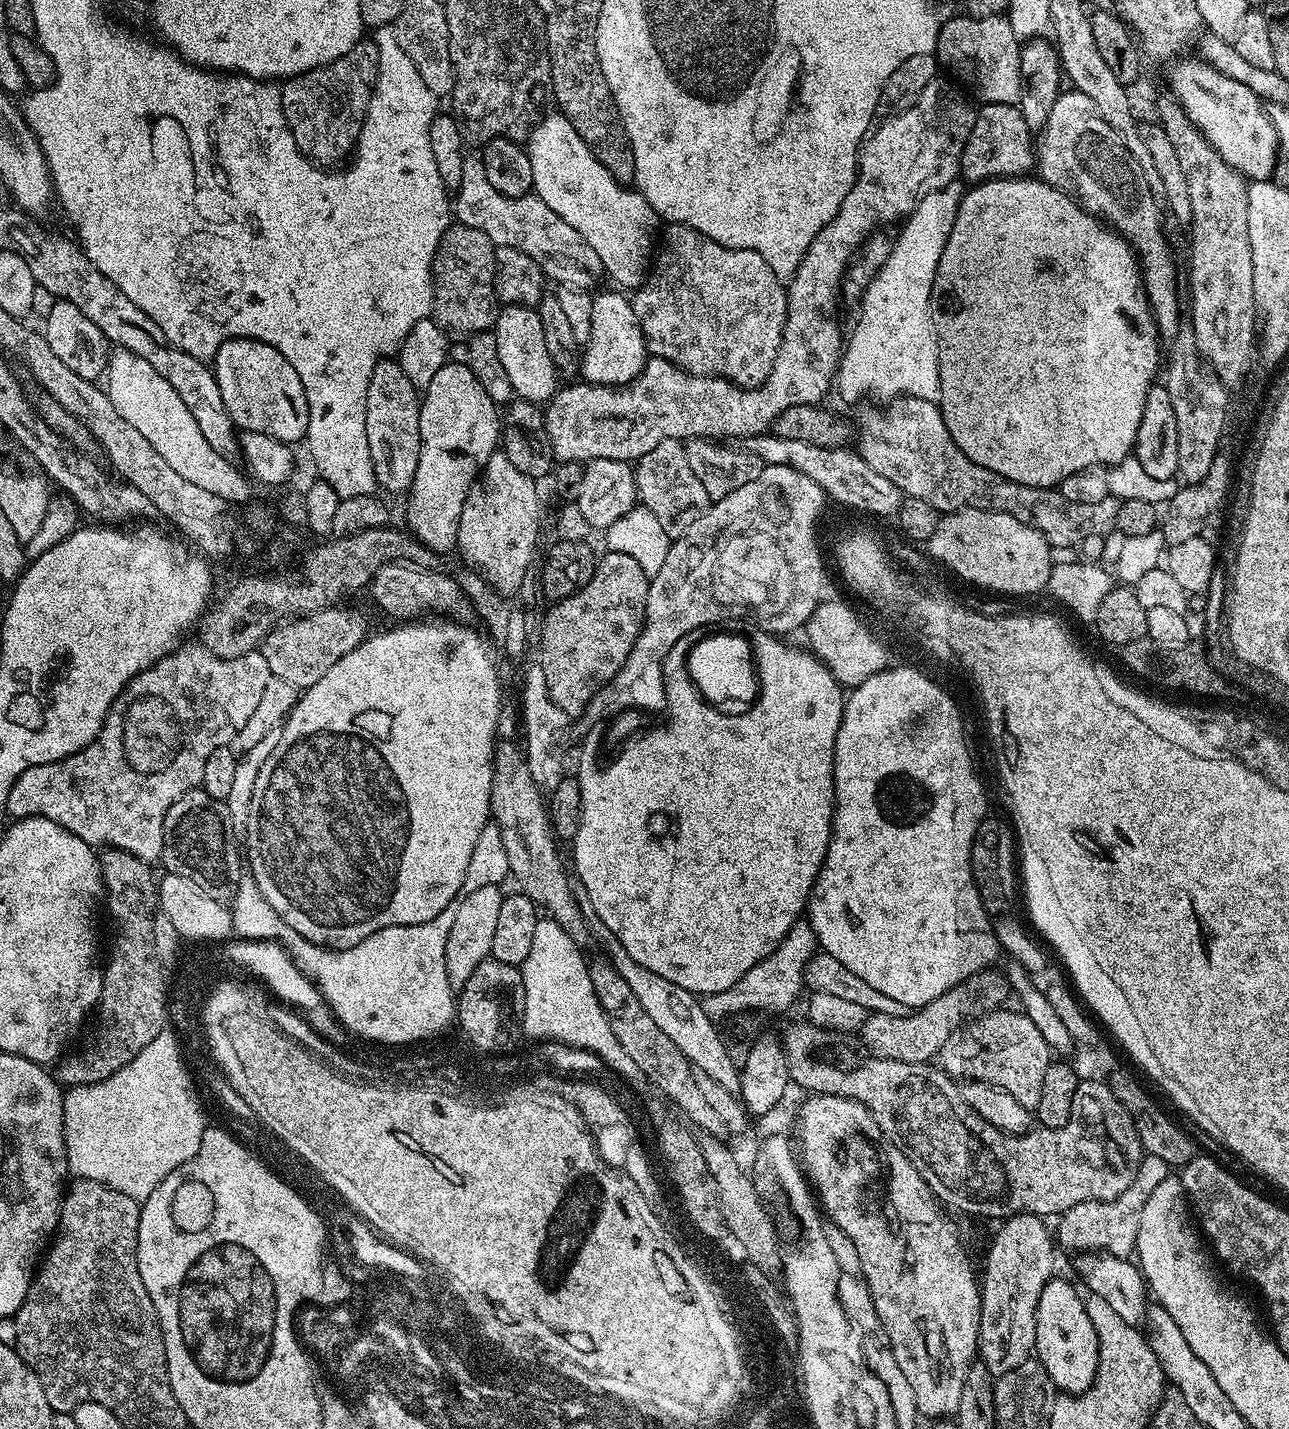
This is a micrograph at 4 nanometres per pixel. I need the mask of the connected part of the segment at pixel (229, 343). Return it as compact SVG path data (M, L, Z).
M241 336L222 342L214 357L214 371L218 386L222 390L222 402L226 402L226 410L237 429L254 434L266 434L289 446L296 446L299 440L301 443L305 439L307 423L310 422L310 410L307 409L302 378L298 378L298 370L294 370L290 362L282 358L278 350L274 350L274 346L270 346L265 340L251 340Z

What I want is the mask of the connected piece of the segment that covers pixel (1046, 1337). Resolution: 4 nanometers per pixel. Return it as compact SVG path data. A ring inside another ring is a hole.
M1059 1278L1048 1280L1042 1298L1038 1298L1036 1311L1035 1359L1064 1394L1085 1392L1092 1386L1098 1370L1098 1334L1094 1334L1094 1322L1090 1322L1090 1314L1086 1314L1085 1297L1080 1296L1081 1289L1073 1284Z

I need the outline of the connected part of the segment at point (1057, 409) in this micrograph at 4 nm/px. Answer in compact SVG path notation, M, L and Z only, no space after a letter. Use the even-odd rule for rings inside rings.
M1006 176L1003 180L982 180L973 183L965 191L963 198L960 199L958 214L954 218L954 226L950 230L950 238L946 238L946 246L942 250L942 258L938 258L938 270L934 274L934 286L930 290L930 306L928 310L932 314L932 325L936 331L936 345L938 346L938 366L940 367L940 398L938 403L940 413L946 422L946 430L950 430L950 438L954 438L958 450L962 450L962 454L966 454L966 458L970 458L970 462L978 462L978 466L986 466L986 470L990 470L1010 482L1018 482L1022 486L1055 489L1066 478L1070 478L1070 474L1078 474L1078 470L1086 470L1095 464L1111 466L1122 462L1127 456L1133 455L1136 446L1136 435L1138 434L1138 422L1142 422L1142 406L1146 406L1146 394L1152 389L1152 385L1157 379L1156 367L1160 364L1160 343L1162 343L1162 340L1158 335L1156 319L1152 317L1152 308L1148 305L1148 296L1144 292L1140 274L1140 261L1136 259L1136 254L1133 252L1132 247L1129 246L1124 237L1113 232L1111 228L1101 223L1097 217L1091 216L1071 196L1067 196L1062 190L1050 186L1039 178Z

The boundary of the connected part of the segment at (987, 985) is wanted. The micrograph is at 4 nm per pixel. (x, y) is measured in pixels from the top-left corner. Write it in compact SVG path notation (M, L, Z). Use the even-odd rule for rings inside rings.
M985 970L977 976L966 978L958 986L946 990L942 998L934 998L924 1008L917 1008L906 1017L895 1017L878 1012L871 1013L865 1019L858 1033L868 1051L878 1058L890 1058L894 1062L910 1062L911 1064L927 1064L939 1057L942 1046L959 1028L969 1020L984 1016L988 1012L997 1011L1000 1004L1010 996L1010 985L1003 971Z

